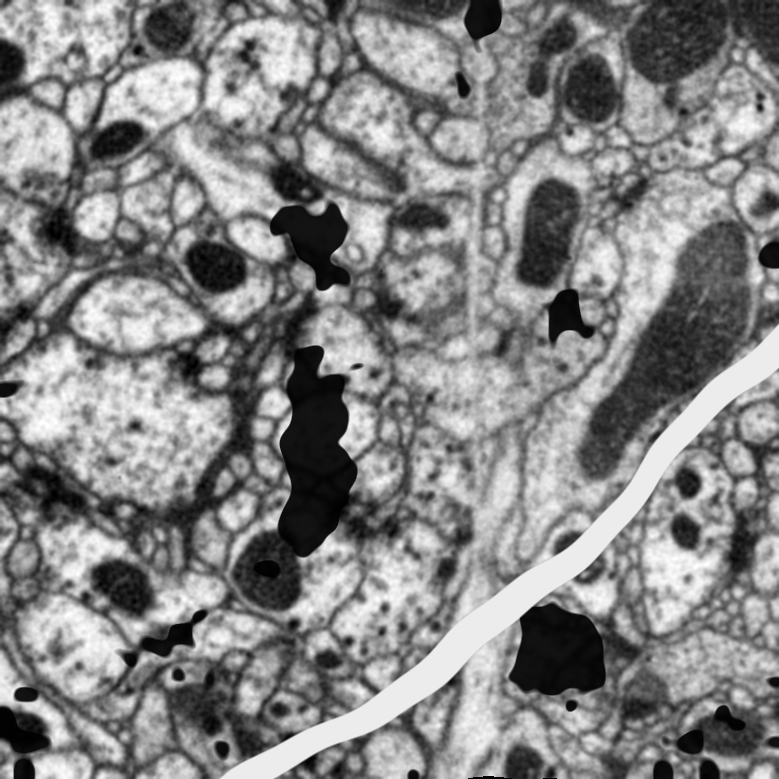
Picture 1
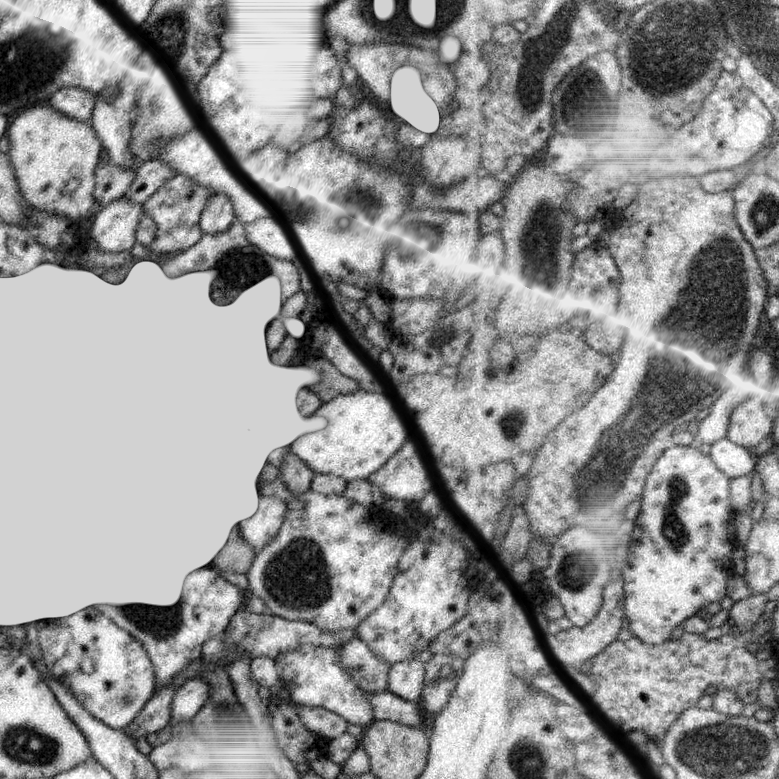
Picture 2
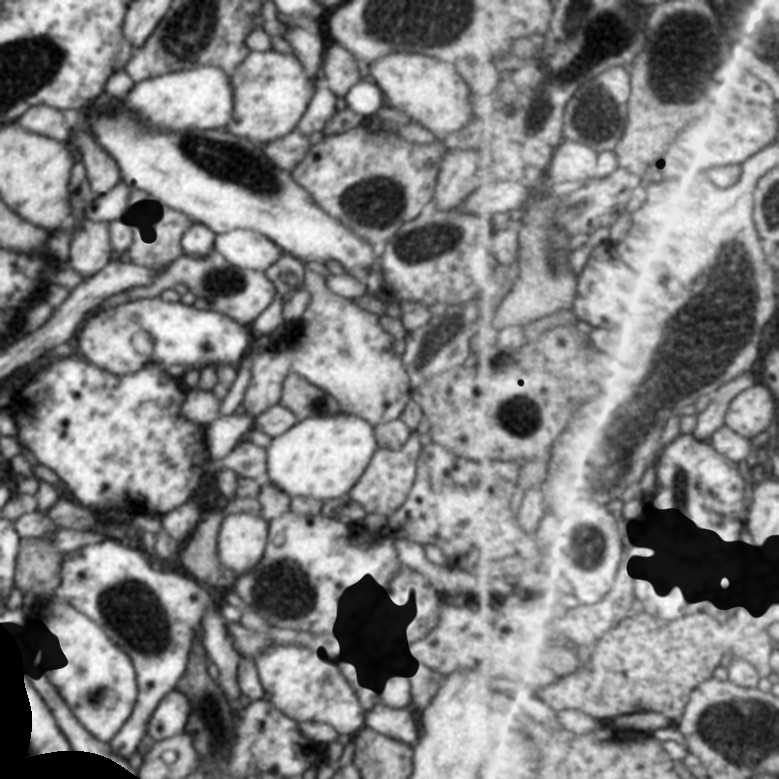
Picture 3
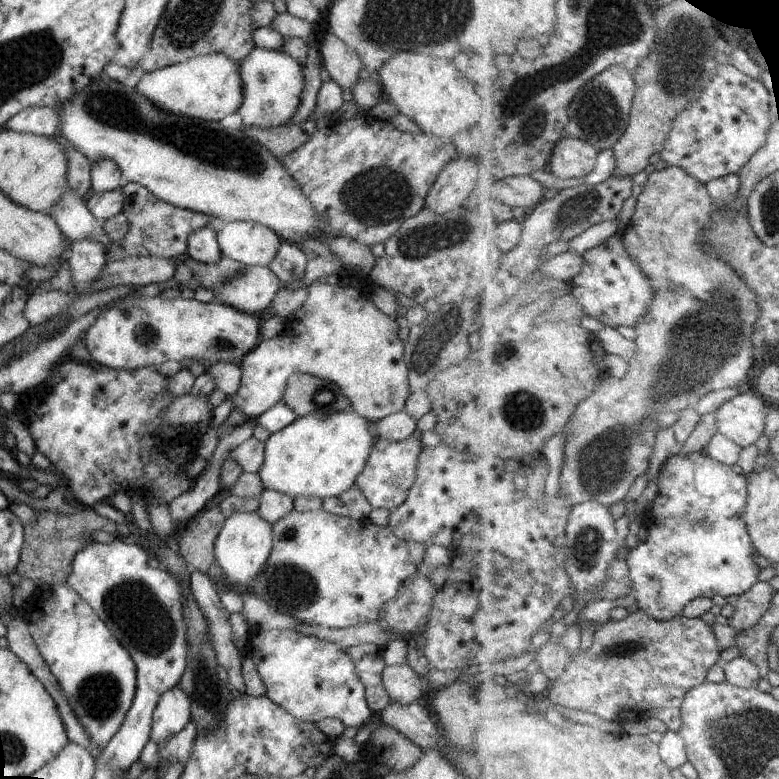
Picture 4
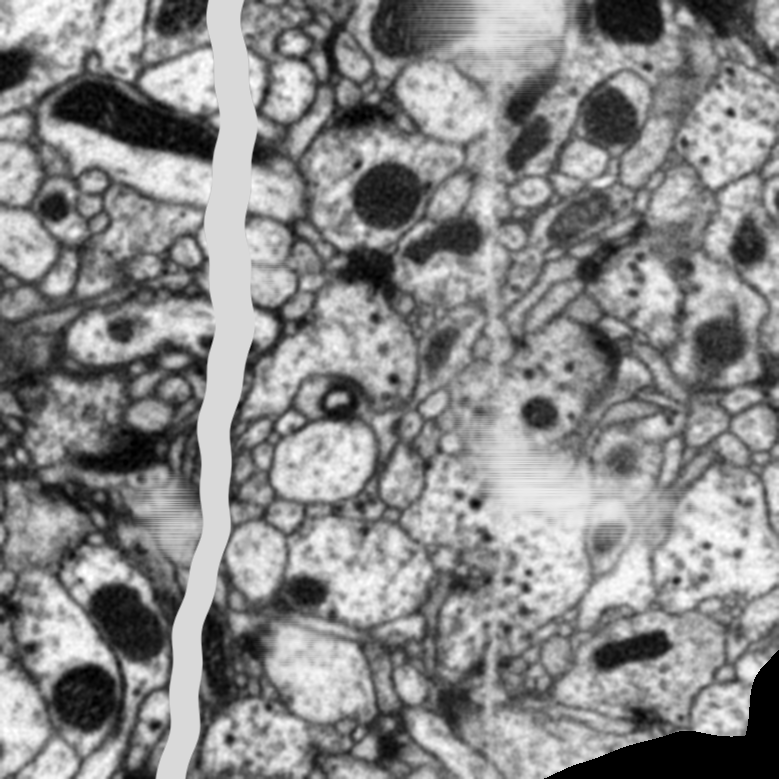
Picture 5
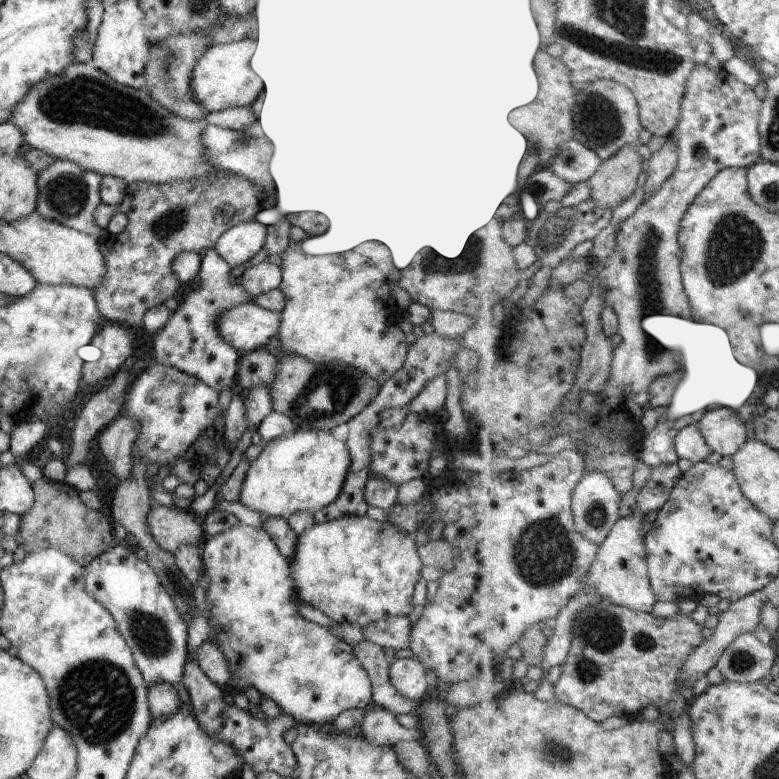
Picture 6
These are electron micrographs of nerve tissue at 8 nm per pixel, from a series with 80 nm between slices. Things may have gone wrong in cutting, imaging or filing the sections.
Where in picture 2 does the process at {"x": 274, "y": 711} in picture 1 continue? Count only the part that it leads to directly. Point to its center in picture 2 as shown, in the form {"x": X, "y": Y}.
{"x": 325, "y": 724}

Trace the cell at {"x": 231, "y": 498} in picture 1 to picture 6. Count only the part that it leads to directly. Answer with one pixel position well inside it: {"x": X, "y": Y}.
{"x": 312, "y": 676}

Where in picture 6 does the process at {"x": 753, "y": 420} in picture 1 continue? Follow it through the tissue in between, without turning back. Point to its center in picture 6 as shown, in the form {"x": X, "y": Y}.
{"x": 726, "y": 433}

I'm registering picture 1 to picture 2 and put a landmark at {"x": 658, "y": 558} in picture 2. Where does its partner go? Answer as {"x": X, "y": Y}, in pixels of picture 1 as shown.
{"x": 669, "y": 553}

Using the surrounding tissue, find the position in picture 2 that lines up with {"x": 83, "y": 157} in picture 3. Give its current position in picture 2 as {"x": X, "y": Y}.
{"x": 105, "y": 144}

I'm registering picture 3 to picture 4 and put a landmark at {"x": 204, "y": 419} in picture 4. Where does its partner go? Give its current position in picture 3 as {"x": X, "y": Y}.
{"x": 202, "y": 425}

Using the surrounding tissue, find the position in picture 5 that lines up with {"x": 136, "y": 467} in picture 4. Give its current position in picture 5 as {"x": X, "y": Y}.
{"x": 118, "y": 466}

